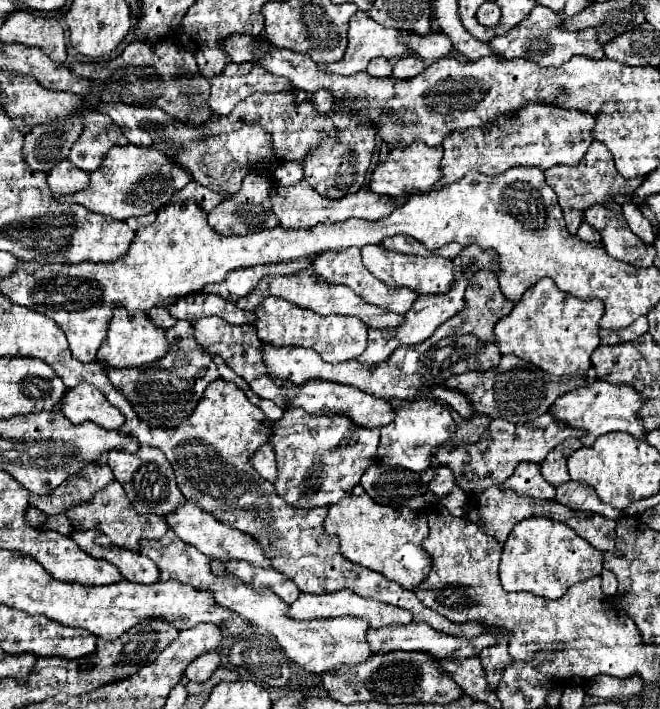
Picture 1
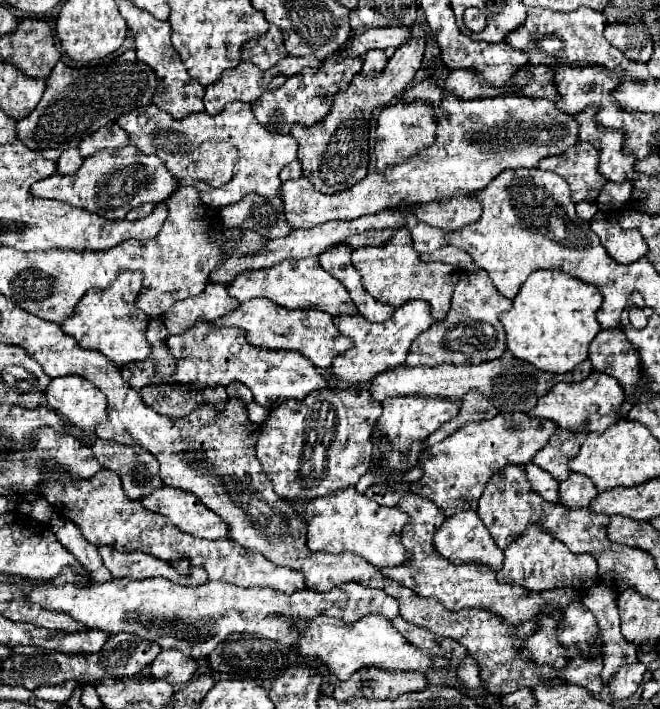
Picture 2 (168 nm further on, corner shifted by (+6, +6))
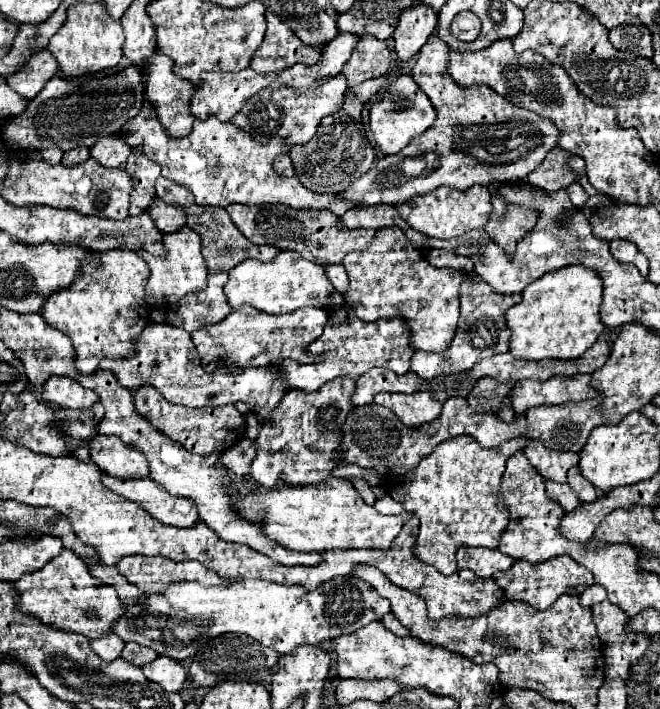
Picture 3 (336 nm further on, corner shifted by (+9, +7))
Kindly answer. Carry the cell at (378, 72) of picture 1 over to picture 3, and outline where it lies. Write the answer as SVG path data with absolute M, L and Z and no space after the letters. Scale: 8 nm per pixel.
M362 36L352 58L342 68L348 86L384 76L392 68L392 50L374 36Z

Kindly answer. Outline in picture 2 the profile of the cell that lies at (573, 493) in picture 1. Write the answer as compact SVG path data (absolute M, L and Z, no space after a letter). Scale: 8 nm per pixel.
M571 473L571 477L559 487L559 503L563 503L569 509L589 507L593 497L597 497L597 487L593 487L587 475L581 473Z

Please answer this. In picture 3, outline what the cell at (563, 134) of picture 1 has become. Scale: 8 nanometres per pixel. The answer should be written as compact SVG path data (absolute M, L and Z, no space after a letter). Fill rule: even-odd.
M440 38L428 40L412 60L412 78L430 102L438 106L436 122L422 136L410 140L410 144L398 154L380 158L376 166L354 180L342 194L338 194L338 198L352 200L356 208L376 204L398 206L418 194L428 194L438 186L468 190L476 184L488 186L490 182L516 182L524 180L558 144L560 130L550 120L512 104L488 86L460 88L448 74L446 64L448 46ZM406 160L414 164L412 172L404 170Z

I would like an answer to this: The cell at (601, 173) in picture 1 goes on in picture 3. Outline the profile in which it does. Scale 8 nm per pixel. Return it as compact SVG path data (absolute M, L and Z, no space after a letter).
M560 146L552 148L546 158L540 162L540 166L526 178L526 182L530 182L532 186L544 188L544 190L558 190L558 188L566 188L574 182L578 182L576 172L570 168L570 158L572 154L568 150L562 150Z

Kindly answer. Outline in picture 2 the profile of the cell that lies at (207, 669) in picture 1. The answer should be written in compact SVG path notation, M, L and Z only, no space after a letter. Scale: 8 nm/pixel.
M161 651L159 657L151 663L153 679L163 679L171 685L183 685L193 679L197 661L181 655L181 651Z

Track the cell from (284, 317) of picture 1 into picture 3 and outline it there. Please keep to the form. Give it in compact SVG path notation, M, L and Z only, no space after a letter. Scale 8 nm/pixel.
M240 306L238 310L230 312L222 322L192 332L192 340L208 372L214 370L220 360L240 368L268 366L268 364L282 362L286 358L302 364L310 364L320 356L308 352L306 348L316 338L322 336L326 322L328 322L328 310L324 308L298 308L288 314L272 316L272 314L262 314L260 310L254 310L250 306Z

